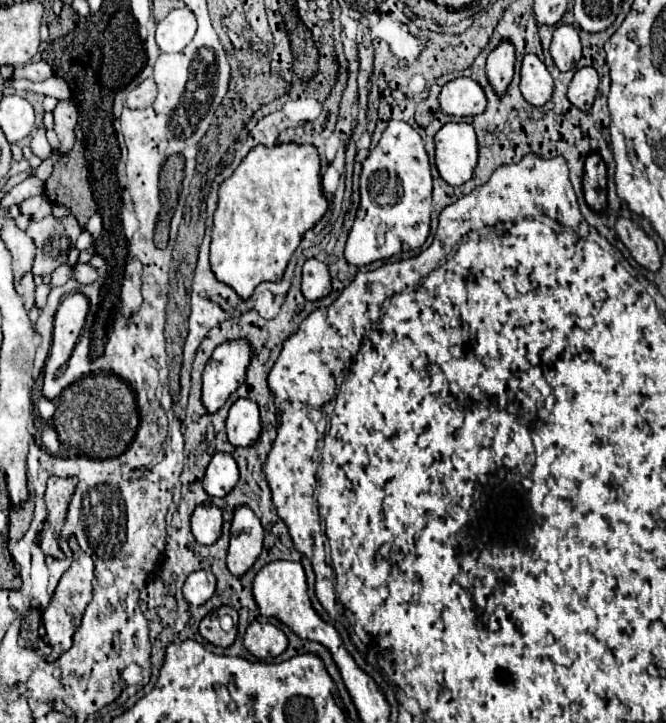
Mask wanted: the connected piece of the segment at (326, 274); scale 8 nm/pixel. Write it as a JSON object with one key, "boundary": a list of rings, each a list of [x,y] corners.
{"boundary":[[[306,259],[302,267],[302,293],[306,299],[316,301],[326,297],[332,291],[332,281],[330,281],[330,271],[328,265],[318,261],[318,259]]]}

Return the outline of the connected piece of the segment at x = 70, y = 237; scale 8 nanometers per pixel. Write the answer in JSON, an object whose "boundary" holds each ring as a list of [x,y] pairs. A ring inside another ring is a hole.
{"boundary":[[[48,215],[42,221],[32,221],[26,227],[26,235],[36,245],[36,261],[32,273],[42,277],[64,265],[68,251],[74,247],[80,233],[82,229],[74,215],[64,215],[60,219]]]}

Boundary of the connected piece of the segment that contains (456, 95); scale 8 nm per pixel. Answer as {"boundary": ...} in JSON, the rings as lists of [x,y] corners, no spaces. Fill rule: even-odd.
{"boundary":[[[456,77],[442,87],[440,107],[444,113],[456,117],[480,115],[486,109],[486,95],[474,79]]]}

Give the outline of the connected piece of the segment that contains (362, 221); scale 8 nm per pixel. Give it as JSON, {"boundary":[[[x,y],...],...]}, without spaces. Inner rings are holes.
{"boundary":[[[388,121],[388,127],[384,129],[380,143],[370,151],[368,159],[366,159],[364,165],[362,165],[360,197],[362,197],[360,209],[358,209],[358,213],[356,213],[356,221],[354,221],[352,229],[350,229],[350,235],[348,235],[348,241],[346,241],[346,251],[344,251],[344,257],[346,257],[348,263],[352,263],[352,265],[356,265],[356,267],[368,265],[368,263],[372,263],[372,261],[388,259],[388,257],[392,257],[392,255],[398,255],[398,253],[402,251],[402,245],[404,245],[404,243],[408,243],[408,247],[416,249],[416,247],[420,247],[420,245],[426,241],[426,237],[428,237],[428,233],[430,233],[430,213],[432,213],[432,175],[430,175],[428,155],[426,155],[426,151],[424,151],[424,141],[422,141],[422,137],[418,135],[418,131],[414,131],[406,121]]]}

